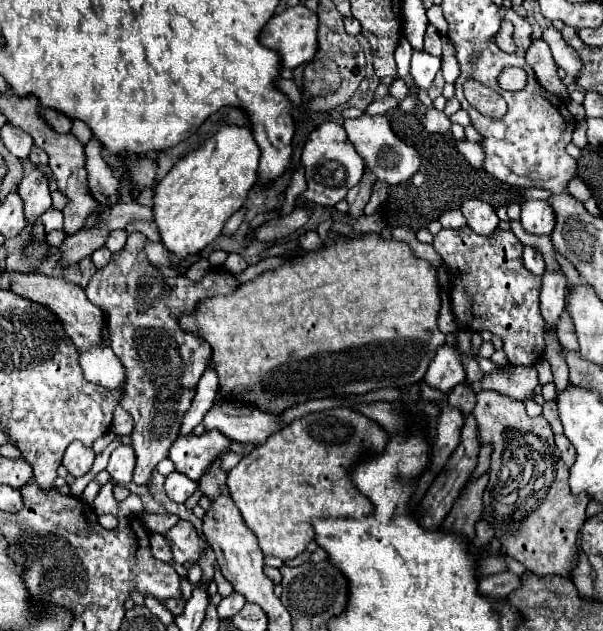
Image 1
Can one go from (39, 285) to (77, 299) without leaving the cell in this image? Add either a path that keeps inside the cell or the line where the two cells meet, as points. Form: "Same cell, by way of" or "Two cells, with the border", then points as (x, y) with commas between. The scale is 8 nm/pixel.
Same cell, by way of (58, 289)

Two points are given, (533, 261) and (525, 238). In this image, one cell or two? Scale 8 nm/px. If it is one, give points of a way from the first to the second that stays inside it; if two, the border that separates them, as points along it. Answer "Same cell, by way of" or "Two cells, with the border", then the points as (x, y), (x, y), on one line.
Two cells, with the border (524, 247), (533, 246), (534, 248), (537, 248), (539, 252), (541, 252), (543, 259), (546, 263), (546, 272)

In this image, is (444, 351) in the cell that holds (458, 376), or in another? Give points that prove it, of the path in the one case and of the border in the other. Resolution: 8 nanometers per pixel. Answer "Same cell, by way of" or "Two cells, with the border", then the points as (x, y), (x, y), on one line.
Same cell, by way of (458, 371), (454, 363)

